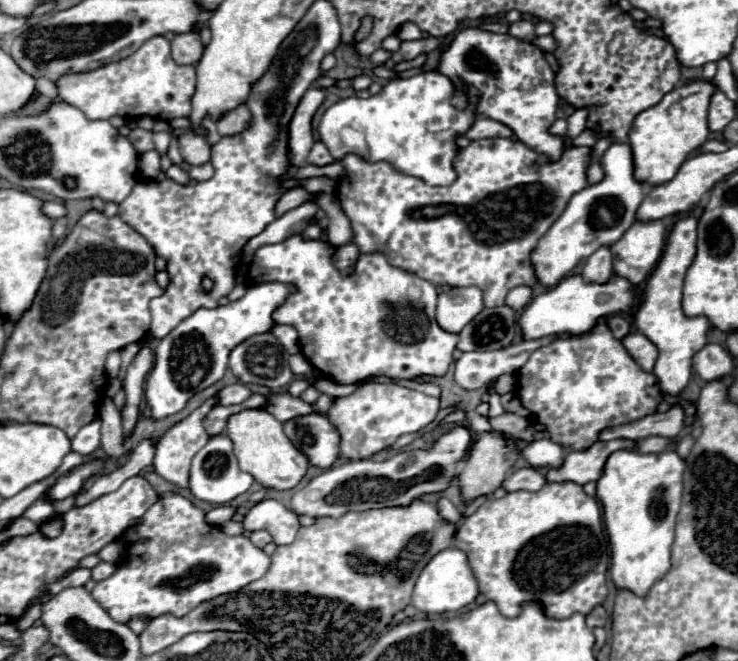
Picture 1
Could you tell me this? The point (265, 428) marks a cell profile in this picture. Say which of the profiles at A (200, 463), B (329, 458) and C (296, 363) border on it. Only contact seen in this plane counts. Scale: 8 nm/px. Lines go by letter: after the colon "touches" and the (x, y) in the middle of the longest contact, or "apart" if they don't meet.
A: touches (238, 461)
B: touches (295, 445)
C: apart

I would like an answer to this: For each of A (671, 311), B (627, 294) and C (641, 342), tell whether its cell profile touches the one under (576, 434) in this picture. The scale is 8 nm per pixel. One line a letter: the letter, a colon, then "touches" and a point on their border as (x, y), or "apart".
A: touches (659, 383)
B: touches (590, 327)
C: touches (634, 359)

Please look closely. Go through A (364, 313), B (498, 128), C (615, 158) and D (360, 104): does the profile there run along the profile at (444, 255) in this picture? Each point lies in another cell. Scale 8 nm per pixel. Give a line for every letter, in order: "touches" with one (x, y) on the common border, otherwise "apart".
A: touches (391, 264)
B: touches (489, 137)
C: touches (548, 229)
D: touches (406, 173)

